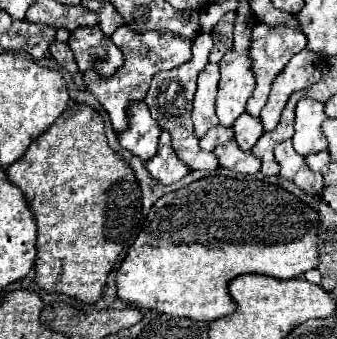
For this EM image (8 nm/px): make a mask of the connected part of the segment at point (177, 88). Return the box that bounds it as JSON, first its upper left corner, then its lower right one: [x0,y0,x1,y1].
[144,33,218,175]

